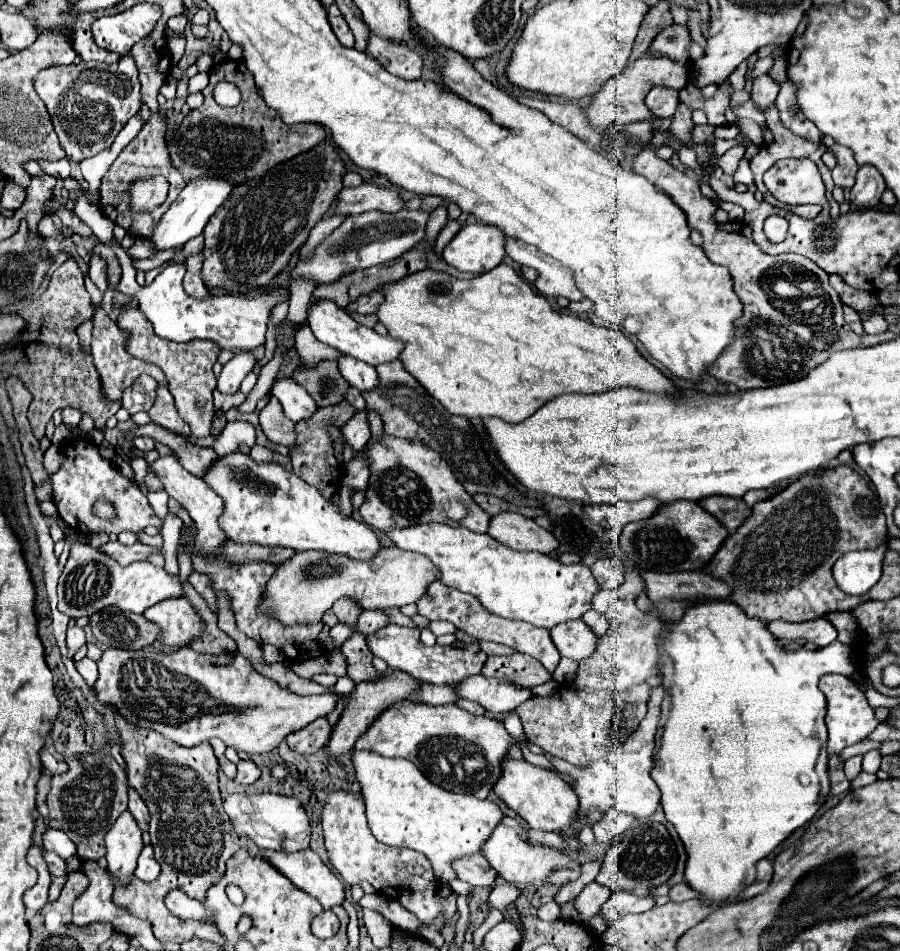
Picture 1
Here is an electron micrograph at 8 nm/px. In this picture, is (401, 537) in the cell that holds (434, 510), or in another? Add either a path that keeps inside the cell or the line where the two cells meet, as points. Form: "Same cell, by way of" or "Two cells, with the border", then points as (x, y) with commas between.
Two cells, with the border (383, 531), (395, 526), (407, 527), (414, 526), (415, 524), (440, 522), (454, 527), (462, 526), (474, 533), (487, 533)

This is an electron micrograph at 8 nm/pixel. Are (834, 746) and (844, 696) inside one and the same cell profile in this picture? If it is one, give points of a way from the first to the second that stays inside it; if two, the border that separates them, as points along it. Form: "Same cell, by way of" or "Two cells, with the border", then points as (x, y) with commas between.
Same cell, by way of (841, 721)

